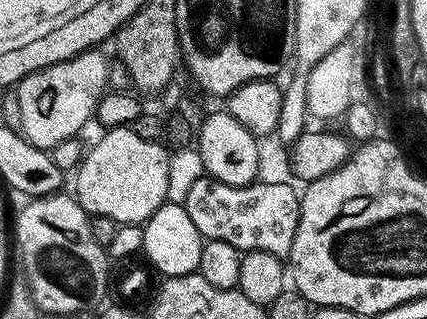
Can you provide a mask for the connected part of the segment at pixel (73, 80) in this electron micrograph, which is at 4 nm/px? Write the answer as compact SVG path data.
M102 50L82 51L69 61L61 61L25 77L17 85L19 91L19 123L21 134L34 147L52 149L71 139L96 114L99 102L109 90L110 67Z

